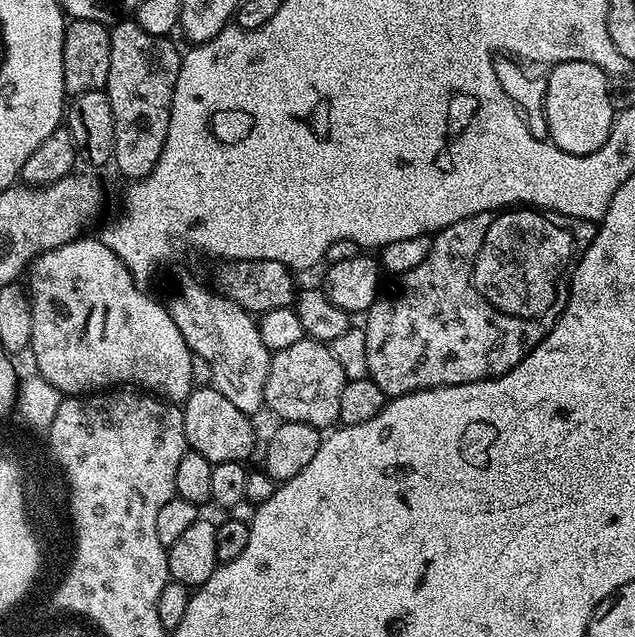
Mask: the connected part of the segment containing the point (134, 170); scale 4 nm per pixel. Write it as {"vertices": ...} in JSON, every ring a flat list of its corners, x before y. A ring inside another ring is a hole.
{"vertices":[[125,18,113,23,110,28,110,74,106,91,110,98,110,110,114,110,114,154,112,160,116,168,127,178,150,176,166,142,170,126,170,110,174,98,174,86,178,82,178,70,182,59,181,49,172,45,166,36,146,34,135,19]]}

